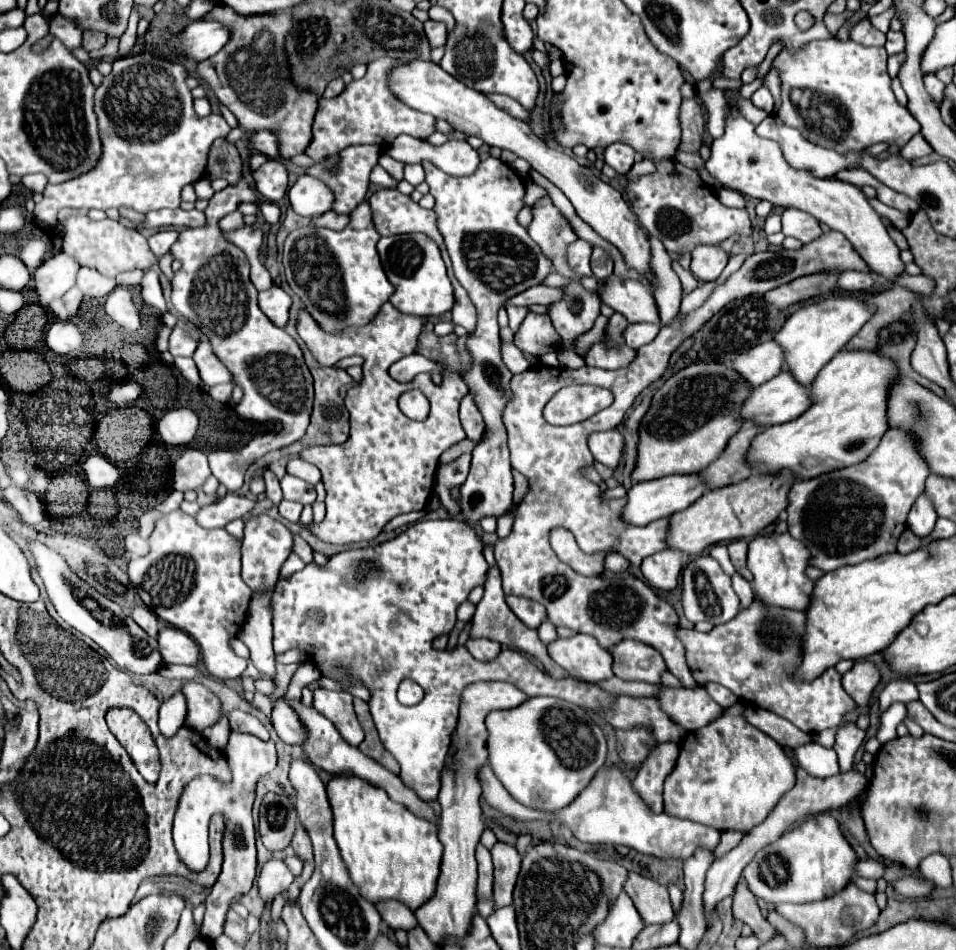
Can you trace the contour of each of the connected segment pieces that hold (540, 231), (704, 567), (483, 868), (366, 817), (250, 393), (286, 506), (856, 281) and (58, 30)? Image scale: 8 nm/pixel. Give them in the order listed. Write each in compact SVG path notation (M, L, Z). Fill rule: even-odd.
M543 197L533 205L533 221L527 231L531 239L543 249L543 253L553 261L557 273L563 273L573 279L579 277L569 269L565 261L565 249L569 243L577 241L577 235L563 219L563 215L553 207L549 197Z
M711 555L695 557L683 571L683 609L685 617L693 623L709 621L713 625L727 623L739 613L739 597L731 587L731 577Z
M481 843L477 845L477 865L479 865L479 879L477 879L477 911L481 917L489 917L493 913L493 863L491 853Z
M353 775L331 777L331 781L327 783L327 795L335 815L335 841L339 845L341 859L347 865L353 885L361 889L361 897L373 903L381 899L397 899L413 911L433 897L443 853L443 845L437 839L437 825L421 817L415 817L405 805L391 801L383 789L371 785L369 781L361 781L361 777Z
M242 176L234 186L216 192L205 211L205 227L187 228L179 233L171 253L181 261L181 269L171 279L171 303L193 325L197 325L213 345L219 361L229 369L233 383L243 389L243 401L235 407L247 421L281 421L281 433L255 437L241 449L215 449L209 453L211 473L229 491L243 485L247 467L261 455L297 441L310 424L313 408L313 379L303 361L295 339L273 325L257 305L257 289L249 279L249 261L245 253L225 239L219 219L237 210L239 203L256 203L260 194Z
M281 501L281 505L279 505L279 513L281 513L285 519L293 521L293 523L299 521L301 509L303 509L303 505L297 505L297 503L293 503L293 501Z
M845 271L839 275L839 287L845 291L869 291L873 287L873 275L865 271Z
M61 13L51 17L51 37L57 37L69 49L83 47L83 29L81 25L73 23L69 17L61 17Z

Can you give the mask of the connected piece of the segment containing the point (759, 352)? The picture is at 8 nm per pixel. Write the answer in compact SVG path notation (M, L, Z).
M767 341L741 353L741 357L735 357L731 365L737 373L741 373L741 377L745 377L745 381L749 381L749 387L753 389L781 371L783 351L775 341Z

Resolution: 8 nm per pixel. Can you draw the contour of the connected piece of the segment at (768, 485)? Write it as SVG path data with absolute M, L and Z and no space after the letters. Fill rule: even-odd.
M779 473L775 477L753 475L745 481L739 481L737 485L705 491L705 495L701 495L693 505L669 517L669 533L665 543L669 549L677 549L687 555L699 555L707 547L721 541L753 539L787 507L787 493L791 483L791 473Z

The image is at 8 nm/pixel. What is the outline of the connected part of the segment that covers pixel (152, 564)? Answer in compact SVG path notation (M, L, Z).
M177 509L169 515L163 515L157 521L157 525L149 537L149 545L151 545L151 551L145 557L131 559L127 565L127 573L129 573L131 585L135 587L137 595L143 599L143 603L149 609L153 609L157 613L157 617L183 629L185 633L189 633L189 637L193 637L197 641L197 645L201 649L201 659L213 677L237 679L245 671L247 659L241 659L233 653L233 649L229 647L229 639L235 637L239 633L241 625L244 624L249 599L251 599L251 589L241 579L241 561L239 561L241 543L225 529L201 529L201 525L197 525L195 517Z

